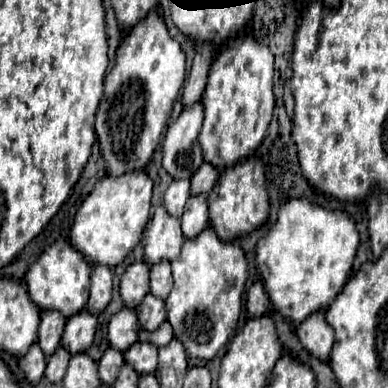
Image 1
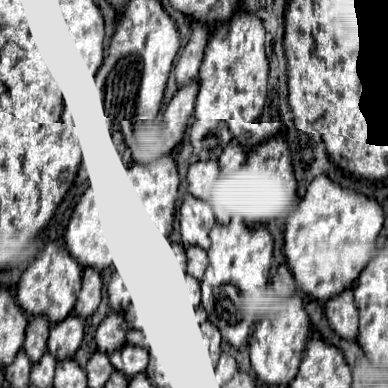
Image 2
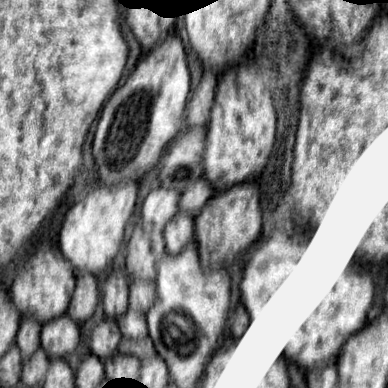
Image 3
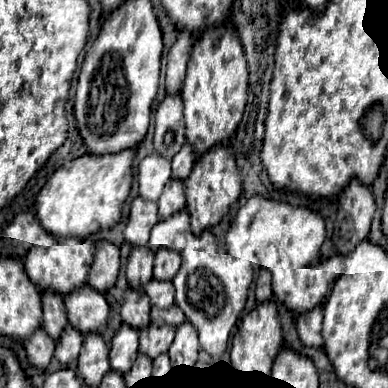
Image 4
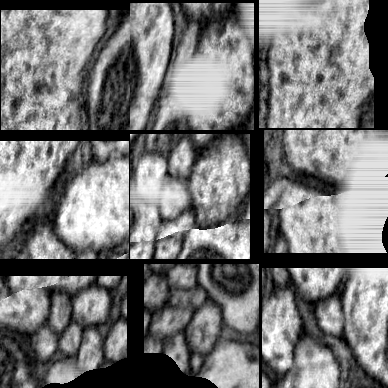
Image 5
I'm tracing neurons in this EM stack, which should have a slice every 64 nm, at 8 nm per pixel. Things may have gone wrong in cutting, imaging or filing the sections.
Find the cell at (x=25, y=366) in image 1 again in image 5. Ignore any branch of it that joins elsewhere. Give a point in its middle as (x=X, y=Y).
(x=45, y=344)

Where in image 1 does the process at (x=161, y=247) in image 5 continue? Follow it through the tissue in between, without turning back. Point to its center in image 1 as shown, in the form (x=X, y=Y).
(x=161, y=274)

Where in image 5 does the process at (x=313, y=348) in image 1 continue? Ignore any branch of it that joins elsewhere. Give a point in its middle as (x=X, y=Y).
(x=330, y=316)

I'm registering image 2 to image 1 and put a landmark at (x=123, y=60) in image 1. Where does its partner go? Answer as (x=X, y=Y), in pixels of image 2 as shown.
(x=117, y=35)

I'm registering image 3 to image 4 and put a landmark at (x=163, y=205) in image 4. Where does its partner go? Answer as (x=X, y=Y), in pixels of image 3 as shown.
(x=169, y=244)

